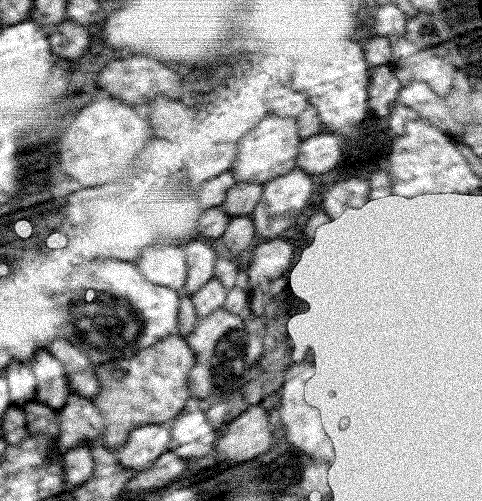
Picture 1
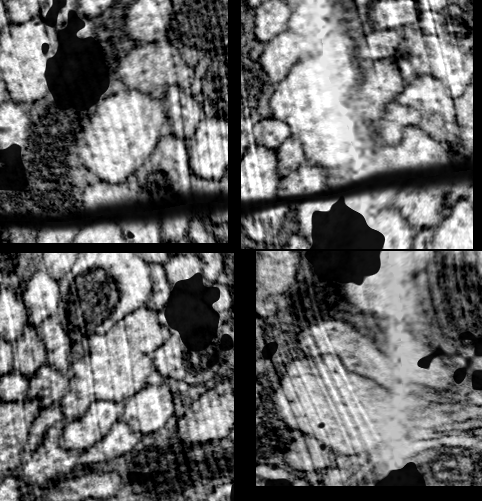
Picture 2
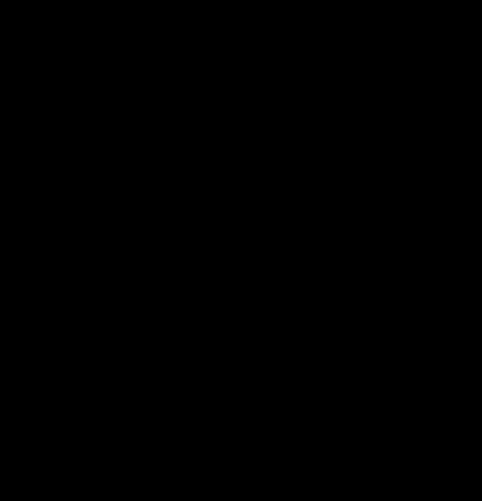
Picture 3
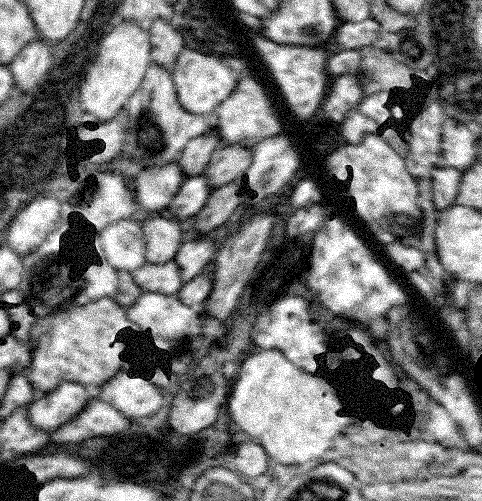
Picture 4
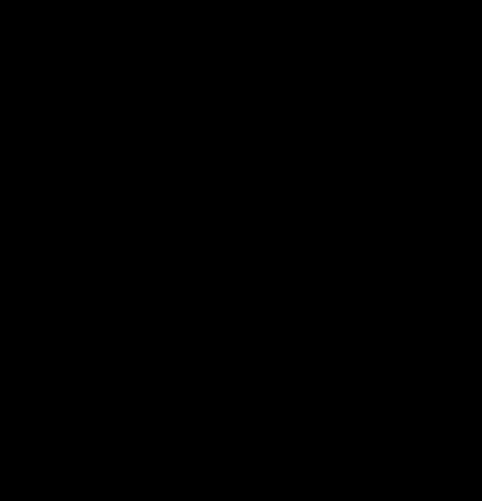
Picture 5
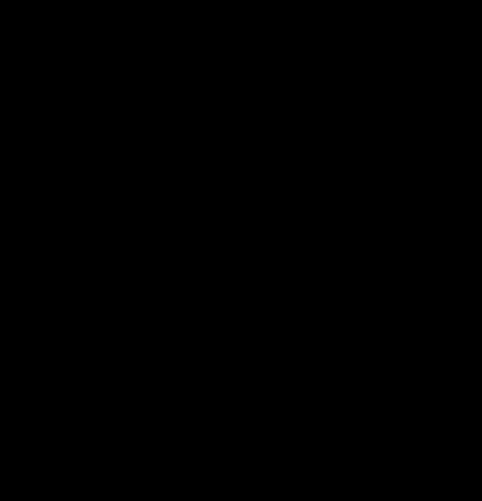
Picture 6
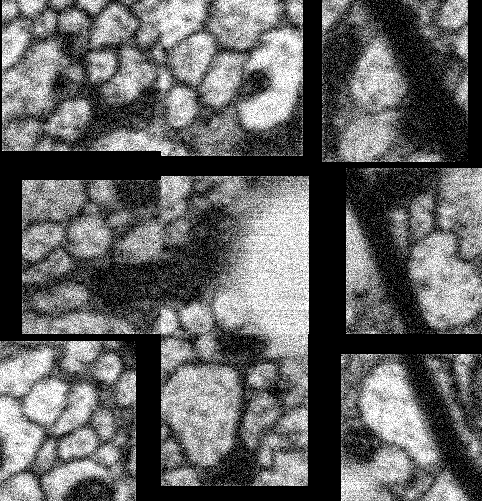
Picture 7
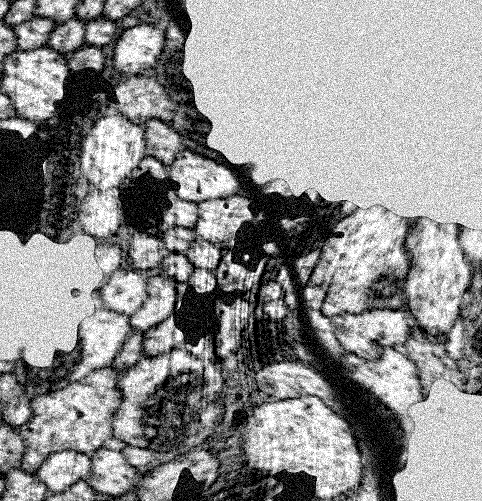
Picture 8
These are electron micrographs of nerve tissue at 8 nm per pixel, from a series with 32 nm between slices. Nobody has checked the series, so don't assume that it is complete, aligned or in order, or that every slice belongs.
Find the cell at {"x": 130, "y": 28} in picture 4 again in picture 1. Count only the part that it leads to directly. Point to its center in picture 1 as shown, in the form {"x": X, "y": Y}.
{"x": 106, "y": 135}

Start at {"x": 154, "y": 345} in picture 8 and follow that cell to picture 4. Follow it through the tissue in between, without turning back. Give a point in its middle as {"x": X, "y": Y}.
{"x": 166, "y": 282}

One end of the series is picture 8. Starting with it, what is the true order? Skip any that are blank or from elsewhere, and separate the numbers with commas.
8, 7, 1, 2, 4

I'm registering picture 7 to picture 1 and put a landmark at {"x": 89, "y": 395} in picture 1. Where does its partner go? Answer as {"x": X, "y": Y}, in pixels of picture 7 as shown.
{"x": 129, "y": 0}

